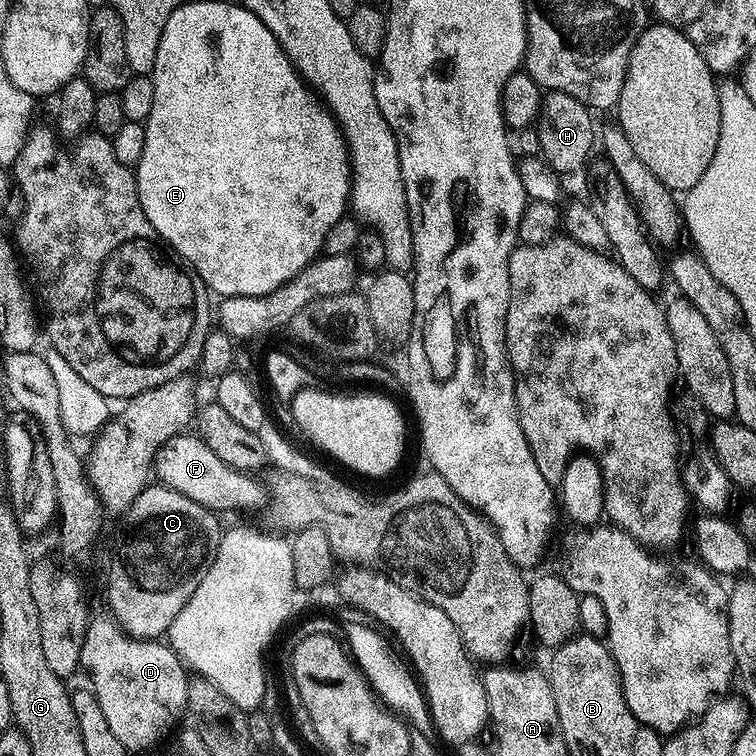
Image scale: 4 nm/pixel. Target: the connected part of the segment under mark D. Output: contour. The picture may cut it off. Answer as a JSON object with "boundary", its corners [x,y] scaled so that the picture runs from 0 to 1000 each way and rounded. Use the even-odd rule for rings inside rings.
{"boundary":[[[148,817],[118,819],[111,832],[106,884],[116,888],[115,903],[130,923],[130,934],[135,934],[135,944],[140,944],[140,956],[146,960],[147,970],[171,996],[185,995],[189,989],[205,991],[239,956],[238,946],[245,946],[249,934],[250,885],[233,866],[233,861],[210,845],[187,847],[183,841],[172,841]]]}

